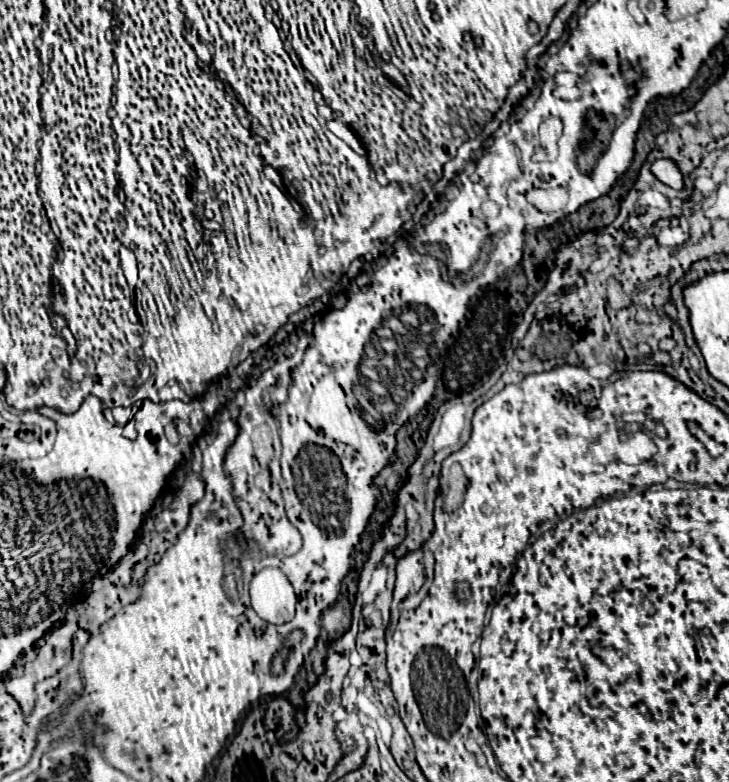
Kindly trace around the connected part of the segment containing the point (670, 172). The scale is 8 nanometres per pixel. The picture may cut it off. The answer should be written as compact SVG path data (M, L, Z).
M656 159L652 163L652 173L662 181L666 183L668 187L672 189L682 189L684 187L684 181L682 181L682 173L678 169L678 165L672 161L672 159Z

